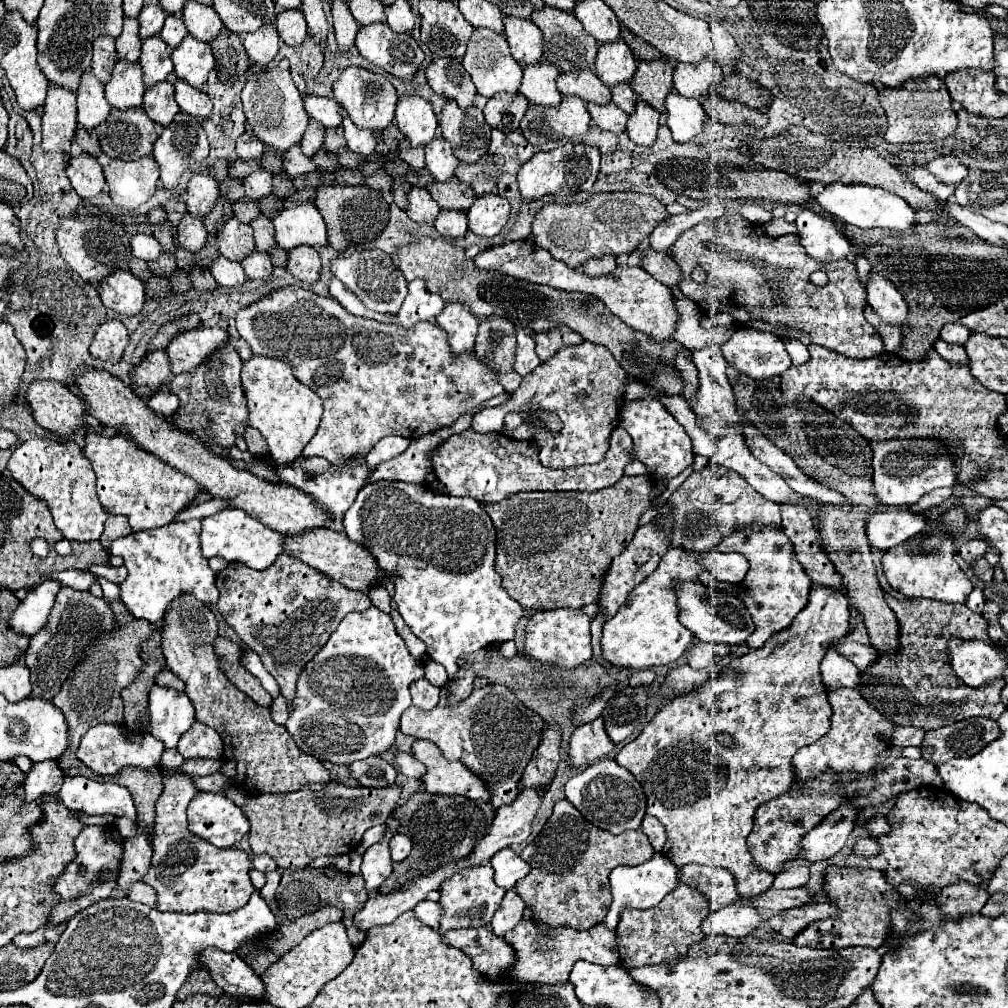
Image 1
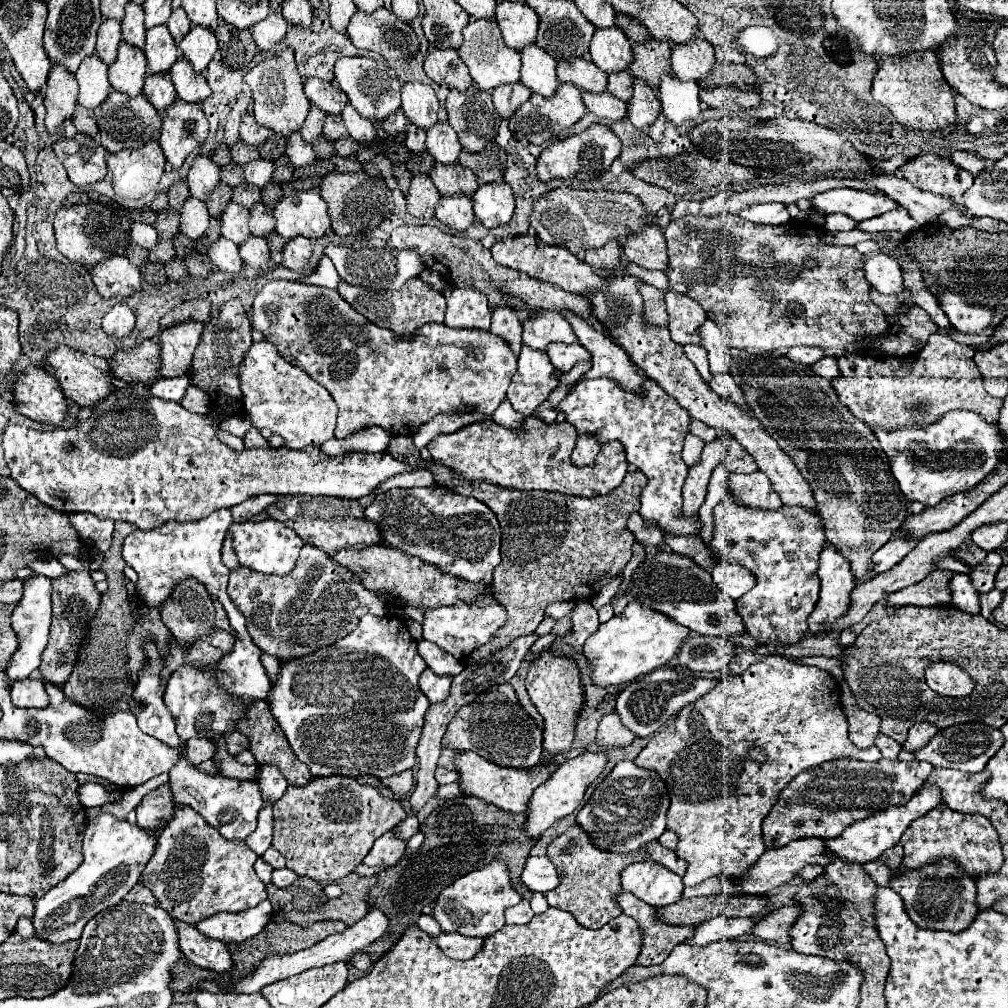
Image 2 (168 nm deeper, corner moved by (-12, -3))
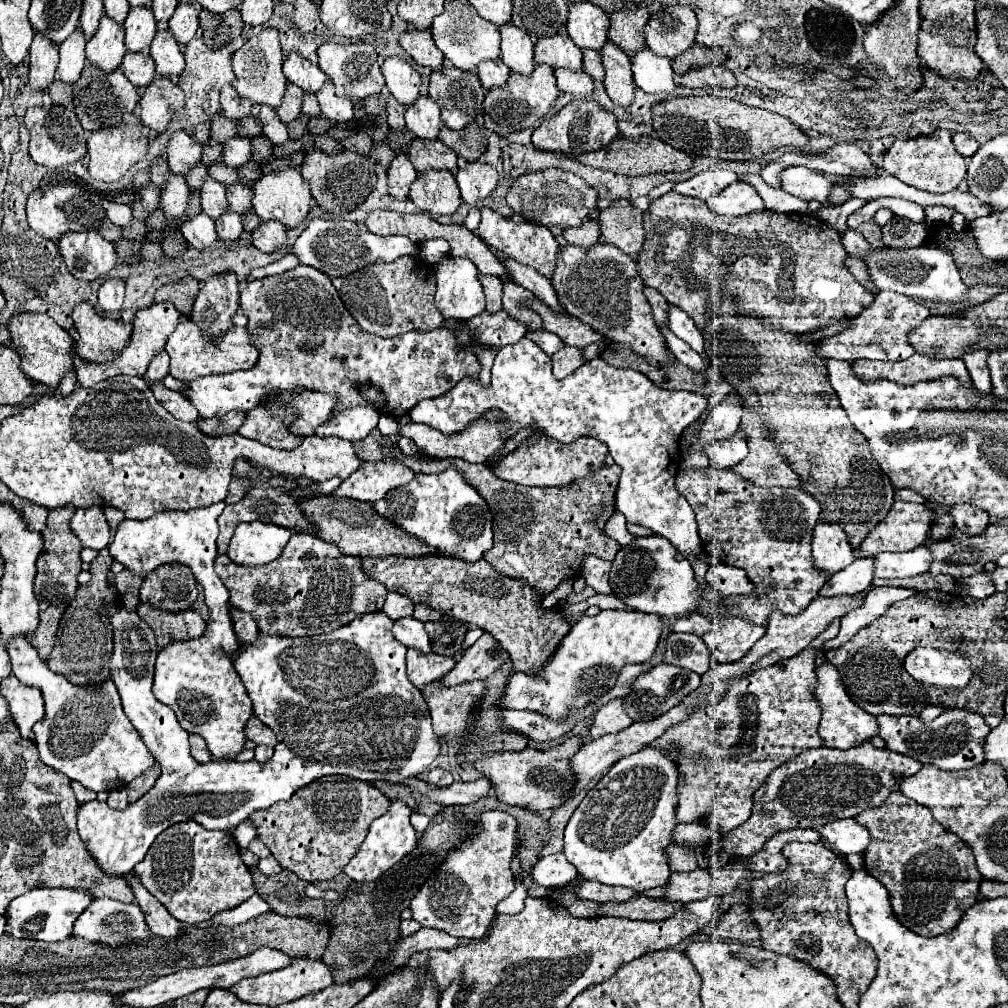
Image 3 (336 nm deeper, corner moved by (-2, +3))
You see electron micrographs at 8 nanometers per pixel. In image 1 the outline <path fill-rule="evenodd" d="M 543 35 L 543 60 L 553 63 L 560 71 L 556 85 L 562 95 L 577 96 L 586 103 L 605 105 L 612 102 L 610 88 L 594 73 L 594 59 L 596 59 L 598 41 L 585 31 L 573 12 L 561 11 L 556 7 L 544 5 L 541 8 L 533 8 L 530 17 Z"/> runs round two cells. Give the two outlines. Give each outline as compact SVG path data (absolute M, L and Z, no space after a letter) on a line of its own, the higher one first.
M544 5L541 8L533 8L530 17L543 35L543 60L553 63L558 71L570 71L572 69L593 69L596 59L598 41L585 31L573 12L561 11L556 7Z
M572 69L562 71L556 79L562 95L577 96L586 103L605 105L612 102L610 88L597 77L593 69Z

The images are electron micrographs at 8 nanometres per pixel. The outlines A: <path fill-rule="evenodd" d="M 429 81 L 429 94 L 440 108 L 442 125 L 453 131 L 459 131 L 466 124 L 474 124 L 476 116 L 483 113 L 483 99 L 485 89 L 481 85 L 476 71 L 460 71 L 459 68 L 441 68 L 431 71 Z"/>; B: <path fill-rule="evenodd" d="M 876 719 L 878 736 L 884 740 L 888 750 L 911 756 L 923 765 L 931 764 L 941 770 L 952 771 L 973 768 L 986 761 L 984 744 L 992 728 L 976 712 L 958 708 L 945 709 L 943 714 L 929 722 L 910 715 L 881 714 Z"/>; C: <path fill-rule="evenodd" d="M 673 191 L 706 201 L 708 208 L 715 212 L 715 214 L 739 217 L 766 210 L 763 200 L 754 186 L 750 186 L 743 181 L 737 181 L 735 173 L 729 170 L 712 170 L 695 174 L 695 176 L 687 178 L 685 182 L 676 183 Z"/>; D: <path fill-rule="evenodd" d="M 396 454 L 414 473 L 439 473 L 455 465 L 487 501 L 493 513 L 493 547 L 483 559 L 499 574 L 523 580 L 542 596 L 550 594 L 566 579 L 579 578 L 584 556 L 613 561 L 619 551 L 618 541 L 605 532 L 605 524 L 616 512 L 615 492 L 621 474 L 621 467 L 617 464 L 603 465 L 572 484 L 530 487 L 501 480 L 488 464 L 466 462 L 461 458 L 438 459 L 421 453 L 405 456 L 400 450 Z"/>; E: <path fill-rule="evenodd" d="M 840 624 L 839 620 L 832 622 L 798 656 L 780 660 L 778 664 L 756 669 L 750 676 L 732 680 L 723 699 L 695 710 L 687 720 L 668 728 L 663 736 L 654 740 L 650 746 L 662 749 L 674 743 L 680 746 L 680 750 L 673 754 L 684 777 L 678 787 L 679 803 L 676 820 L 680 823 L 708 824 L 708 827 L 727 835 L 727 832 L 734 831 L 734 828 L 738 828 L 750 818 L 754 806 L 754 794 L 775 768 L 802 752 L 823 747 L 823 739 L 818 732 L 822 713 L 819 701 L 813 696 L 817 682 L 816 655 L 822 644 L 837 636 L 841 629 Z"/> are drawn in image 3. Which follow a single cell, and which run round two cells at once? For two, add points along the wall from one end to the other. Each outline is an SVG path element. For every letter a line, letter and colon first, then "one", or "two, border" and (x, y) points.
A: one
B: one
C: two, border (736, 181), (732, 181), (706, 201)
D: one
E: one

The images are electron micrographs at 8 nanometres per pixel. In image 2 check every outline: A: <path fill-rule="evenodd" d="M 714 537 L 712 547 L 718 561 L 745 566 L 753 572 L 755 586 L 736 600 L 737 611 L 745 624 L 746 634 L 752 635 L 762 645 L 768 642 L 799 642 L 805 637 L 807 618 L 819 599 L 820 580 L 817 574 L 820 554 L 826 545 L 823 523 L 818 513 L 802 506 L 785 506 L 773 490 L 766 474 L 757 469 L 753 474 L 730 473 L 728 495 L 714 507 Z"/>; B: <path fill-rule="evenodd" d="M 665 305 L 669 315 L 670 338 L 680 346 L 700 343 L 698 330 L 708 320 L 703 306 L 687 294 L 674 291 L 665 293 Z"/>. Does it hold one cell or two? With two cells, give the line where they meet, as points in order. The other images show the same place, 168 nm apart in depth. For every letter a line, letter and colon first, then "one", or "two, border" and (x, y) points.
A: two, border (728, 495), (742, 505), (756, 509), (775, 510), (784, 505)
B: one

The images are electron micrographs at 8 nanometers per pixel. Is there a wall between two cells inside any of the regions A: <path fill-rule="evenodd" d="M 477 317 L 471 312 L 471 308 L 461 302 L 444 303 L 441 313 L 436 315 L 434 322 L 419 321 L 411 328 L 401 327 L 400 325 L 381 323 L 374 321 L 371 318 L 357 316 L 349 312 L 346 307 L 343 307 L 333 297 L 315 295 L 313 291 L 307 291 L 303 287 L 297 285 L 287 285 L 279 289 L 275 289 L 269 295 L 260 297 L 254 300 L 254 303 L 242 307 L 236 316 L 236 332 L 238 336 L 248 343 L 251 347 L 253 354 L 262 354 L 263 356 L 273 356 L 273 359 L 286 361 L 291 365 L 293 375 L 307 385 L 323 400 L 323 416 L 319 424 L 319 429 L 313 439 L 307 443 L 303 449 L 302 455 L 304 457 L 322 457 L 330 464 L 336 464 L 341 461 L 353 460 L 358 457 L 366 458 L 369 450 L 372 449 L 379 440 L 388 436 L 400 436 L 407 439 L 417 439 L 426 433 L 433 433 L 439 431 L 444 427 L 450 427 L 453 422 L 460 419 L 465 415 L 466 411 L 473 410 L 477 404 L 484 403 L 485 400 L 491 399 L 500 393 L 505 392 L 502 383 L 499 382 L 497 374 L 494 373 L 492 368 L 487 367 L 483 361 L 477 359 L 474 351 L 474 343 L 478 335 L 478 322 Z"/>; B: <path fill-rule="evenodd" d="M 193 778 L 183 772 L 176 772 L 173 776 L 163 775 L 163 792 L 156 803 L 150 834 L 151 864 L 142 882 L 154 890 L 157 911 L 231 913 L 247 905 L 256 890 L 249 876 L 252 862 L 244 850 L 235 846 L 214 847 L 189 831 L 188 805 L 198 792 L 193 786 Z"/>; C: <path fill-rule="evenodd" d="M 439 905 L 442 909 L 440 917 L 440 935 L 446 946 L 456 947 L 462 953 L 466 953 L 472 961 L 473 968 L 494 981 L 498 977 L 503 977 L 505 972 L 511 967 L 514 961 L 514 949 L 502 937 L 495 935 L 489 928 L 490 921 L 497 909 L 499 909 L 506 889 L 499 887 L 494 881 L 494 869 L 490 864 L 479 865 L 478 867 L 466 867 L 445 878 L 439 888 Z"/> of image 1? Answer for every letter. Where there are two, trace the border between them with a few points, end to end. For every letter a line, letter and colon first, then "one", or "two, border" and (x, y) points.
A: two, border (435, 321), (447, 334), (448, 345), (455, 353), (473, 350)
B: one
C: two, border (488, 926), (461, 927), (440, 932)

